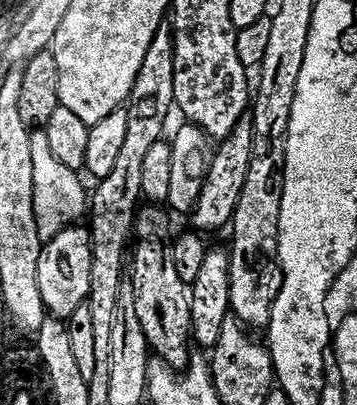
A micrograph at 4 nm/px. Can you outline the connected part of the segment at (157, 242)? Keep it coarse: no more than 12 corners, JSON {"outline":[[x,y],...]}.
{"outline":[[139,207],[128,283],[147,349],[192,359],[190,290],[165,207]]}

